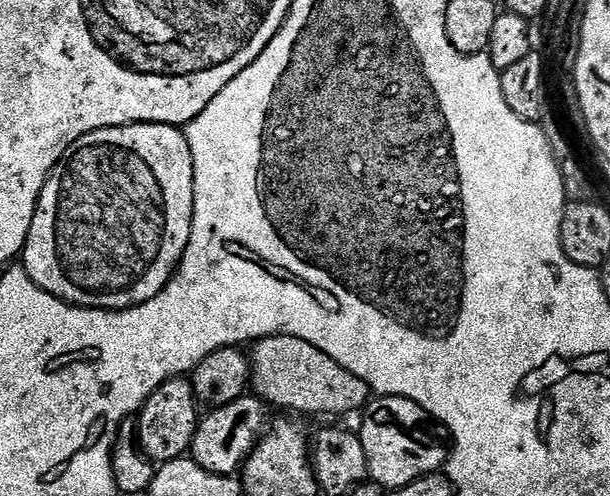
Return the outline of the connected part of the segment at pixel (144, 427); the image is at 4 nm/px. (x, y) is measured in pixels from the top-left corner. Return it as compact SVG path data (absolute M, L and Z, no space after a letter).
M190 379L167 380L143 403L137 419L141 450L156 465L186 457L195 437L195 427L201 419L201 408L195 399Z

